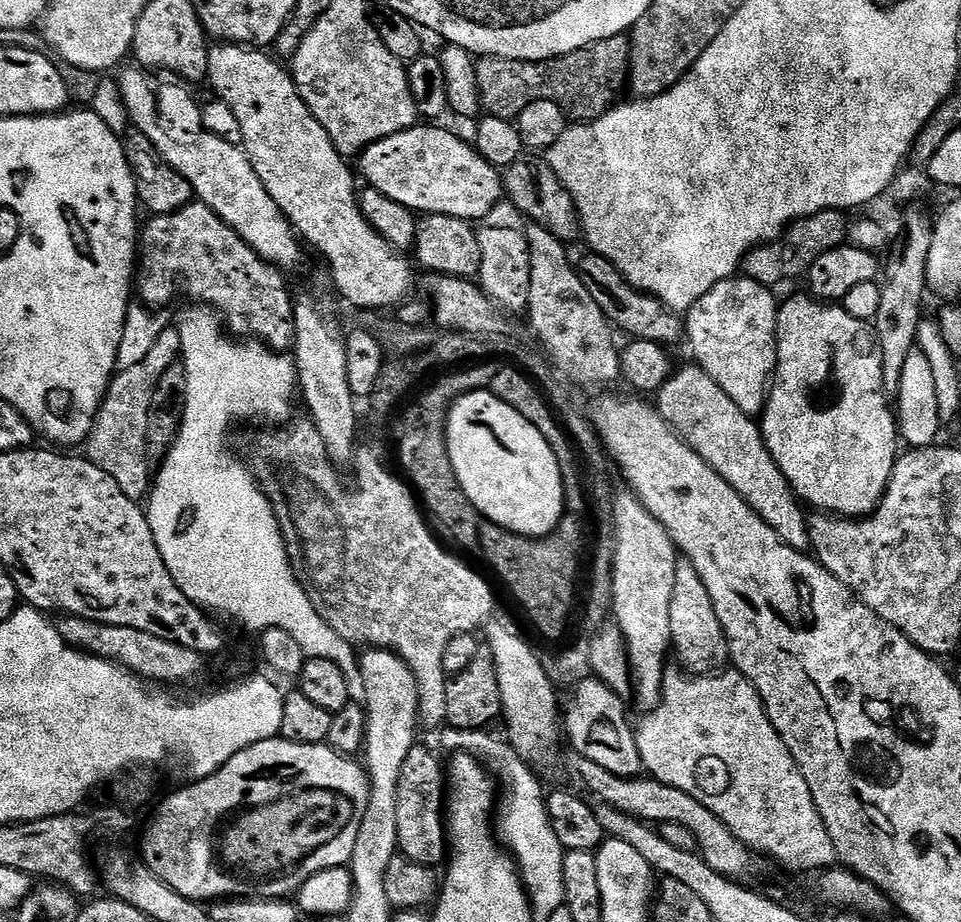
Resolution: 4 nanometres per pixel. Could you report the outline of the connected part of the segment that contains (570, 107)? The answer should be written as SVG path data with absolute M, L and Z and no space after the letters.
M627 35L615 36L614 38L606 38L602 42L598 42L593 47L583 48L577 52L571 52L565 56L555 56L552 60L503 60L502 58L480 58L476 60L476 81L478 82L478 90L480 91L480 107L489 117L496 117L508 121L515 121L516 117L522 114L522 110L526 110L526 106L530 106L530 102L542 102L549 100L554 102L560 109L564 111L565 116L572 122L587 122L596 120L599 116L605 116L609 110L621 99L620 91L625 91L628 82L628 59L632 56L632 42Z

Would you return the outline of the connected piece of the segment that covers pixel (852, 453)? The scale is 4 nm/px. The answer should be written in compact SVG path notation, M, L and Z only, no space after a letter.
M811 295L792 296L788 301L779 305L776 314L776 370L770 381L770 387L764 401L762 413L762 431L764 441L774 458L774 462L782 470L782 474L788 479L789 489L797 497L800 496L816 508L820 514L835 514L841 518L863 518L871 516L872 511L880 505L884 497L886 486L890 482L890 474L894 470L898 459L896 444L898 445L898 420L888 409L889 397L884 391L884 379L882 378L882 354L876 344L873 329L867 323L858 318L850 318L850 314L842 306L832 302L821 302Z

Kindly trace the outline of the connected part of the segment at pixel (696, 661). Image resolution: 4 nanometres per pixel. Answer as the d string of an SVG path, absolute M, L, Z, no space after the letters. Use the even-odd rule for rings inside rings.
M681 559L676 566L674 598L670 598L671 651L680 661L679 667L694 676L707 676L727 669L730 664L728 639L718 622L714 602L694 566L689 560Z

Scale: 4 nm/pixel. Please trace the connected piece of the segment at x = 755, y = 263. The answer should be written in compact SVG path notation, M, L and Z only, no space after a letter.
M826 210L808 216L805 220L797 220L779 240L761 244L745 256L742 265L743 275L754 282L769 286L784 284L795 276L803 277L809 266L818 258L822 258L822 254L826 254L826 250L834 250L847 241L850 220L844 216L847 215L843 211Z

